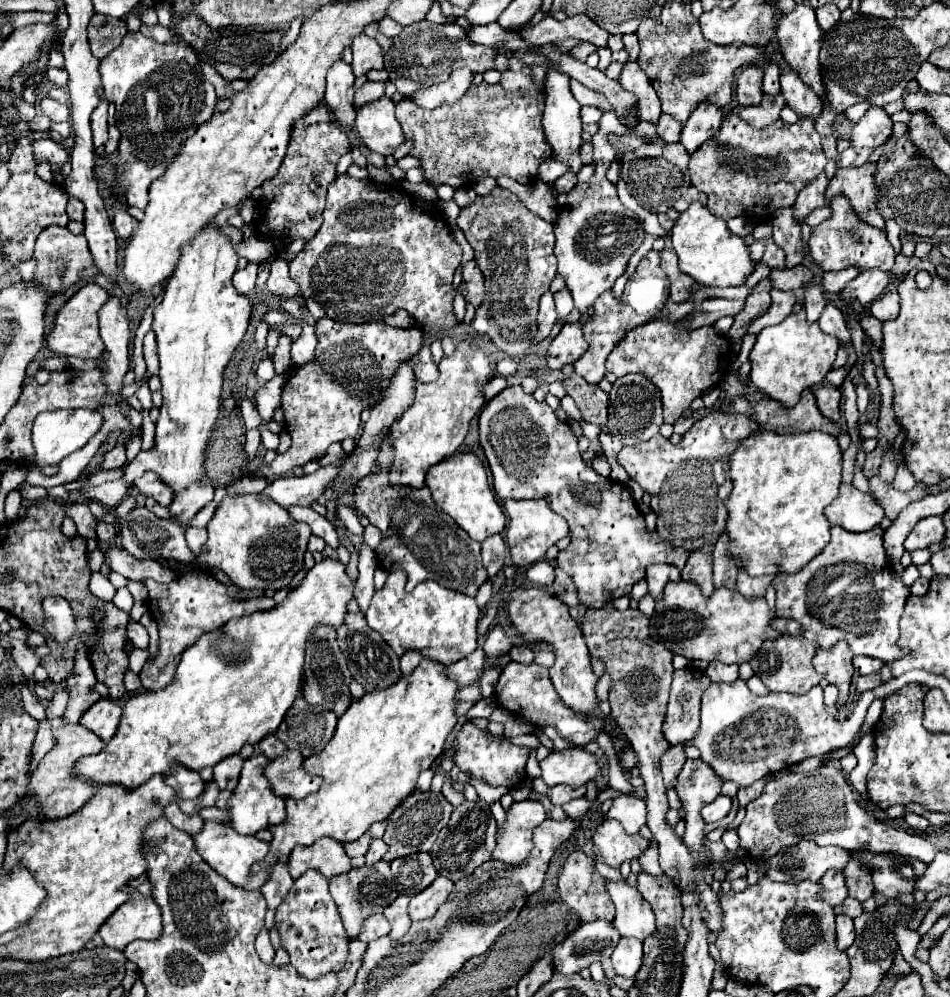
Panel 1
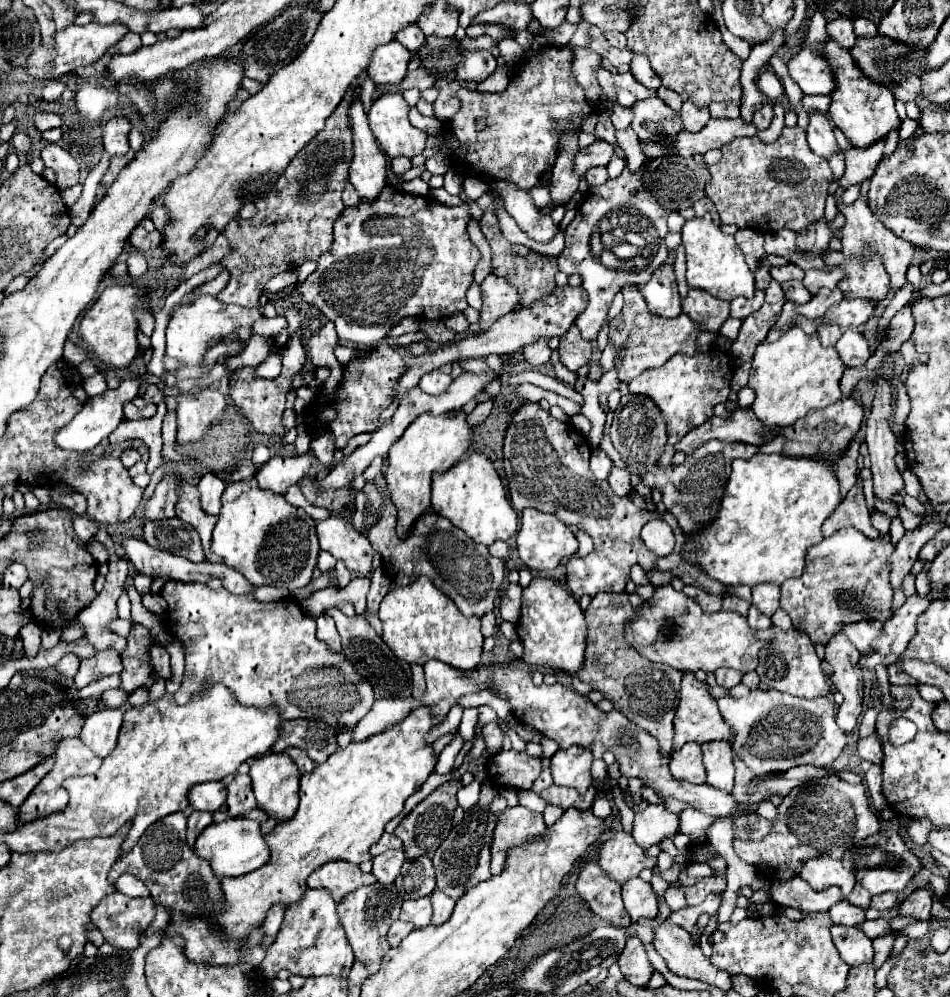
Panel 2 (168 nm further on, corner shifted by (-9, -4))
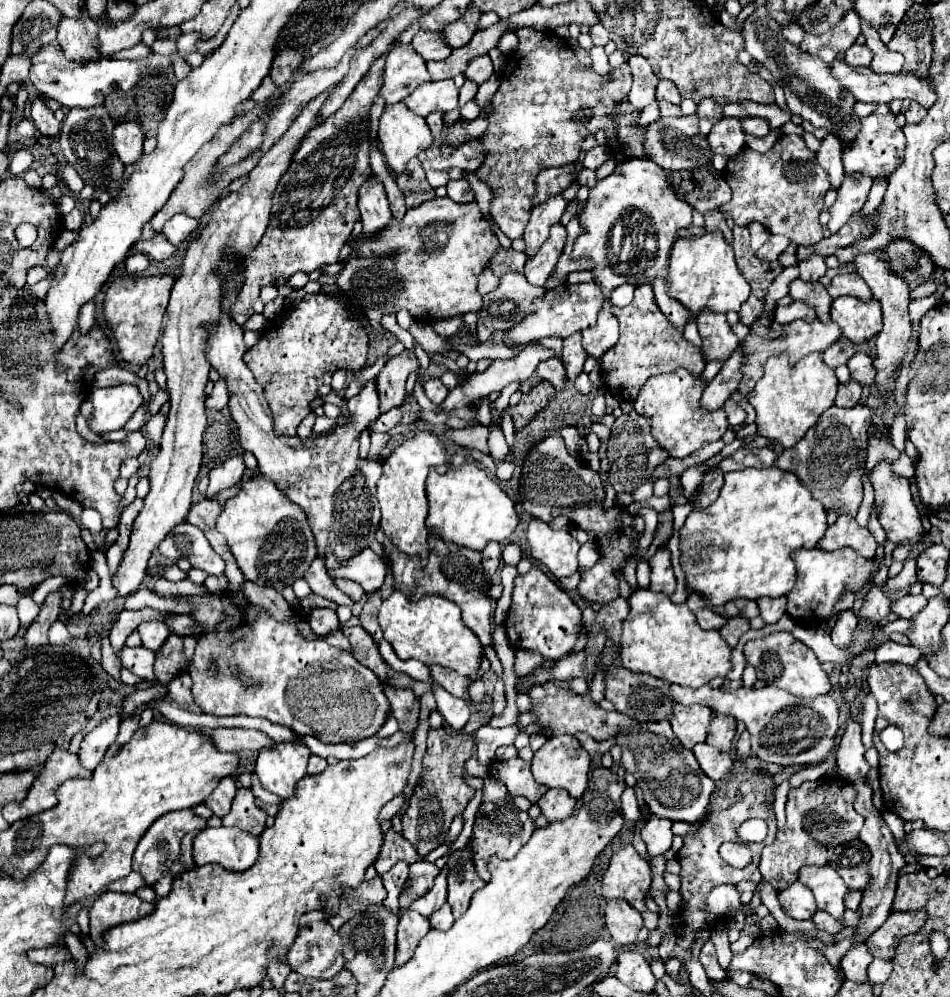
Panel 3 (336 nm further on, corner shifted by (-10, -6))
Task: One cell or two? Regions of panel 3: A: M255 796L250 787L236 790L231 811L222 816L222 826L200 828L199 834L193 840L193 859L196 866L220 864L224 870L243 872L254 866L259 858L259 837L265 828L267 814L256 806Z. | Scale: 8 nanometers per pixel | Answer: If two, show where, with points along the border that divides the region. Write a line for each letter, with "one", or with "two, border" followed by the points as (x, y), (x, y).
A: two, border (222, 826), (235, 825), (257, 837)

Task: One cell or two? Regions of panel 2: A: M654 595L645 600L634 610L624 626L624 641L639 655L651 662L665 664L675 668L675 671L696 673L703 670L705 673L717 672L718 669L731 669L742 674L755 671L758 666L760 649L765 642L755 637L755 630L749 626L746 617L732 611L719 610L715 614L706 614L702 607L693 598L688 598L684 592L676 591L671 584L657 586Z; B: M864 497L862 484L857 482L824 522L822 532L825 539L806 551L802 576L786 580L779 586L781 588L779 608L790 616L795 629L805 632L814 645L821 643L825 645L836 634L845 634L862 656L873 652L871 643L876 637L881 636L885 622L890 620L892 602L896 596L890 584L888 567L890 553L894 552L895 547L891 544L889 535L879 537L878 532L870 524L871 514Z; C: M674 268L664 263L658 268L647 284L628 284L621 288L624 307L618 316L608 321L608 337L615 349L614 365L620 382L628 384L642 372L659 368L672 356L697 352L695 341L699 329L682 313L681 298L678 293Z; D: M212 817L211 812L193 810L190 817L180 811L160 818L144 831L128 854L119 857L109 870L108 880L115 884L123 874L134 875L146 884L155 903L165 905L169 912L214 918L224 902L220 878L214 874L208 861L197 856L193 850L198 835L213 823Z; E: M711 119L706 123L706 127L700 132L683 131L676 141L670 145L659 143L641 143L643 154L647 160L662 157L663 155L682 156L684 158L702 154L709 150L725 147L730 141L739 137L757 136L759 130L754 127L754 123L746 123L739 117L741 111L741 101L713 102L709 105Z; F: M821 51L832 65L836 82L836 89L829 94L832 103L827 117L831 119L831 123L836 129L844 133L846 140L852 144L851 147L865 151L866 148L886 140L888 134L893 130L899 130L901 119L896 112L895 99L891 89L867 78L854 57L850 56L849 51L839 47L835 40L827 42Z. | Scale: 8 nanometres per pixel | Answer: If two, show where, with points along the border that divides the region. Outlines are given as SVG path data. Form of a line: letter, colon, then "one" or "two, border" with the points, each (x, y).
A: one
B: two, border (879, 537), (872, 539), (859, 530), (848, 526), (838, 529), (825, 538)
C: two, border (637, 285), (637, 289), (641, 293), (647, 307), (654, 314), (672, 318), (681, 313)
D: two, border (187, 817), (185, 842), (192, 849)
E: two, border (738, 117), (724, 118), (711, 119)
F: one

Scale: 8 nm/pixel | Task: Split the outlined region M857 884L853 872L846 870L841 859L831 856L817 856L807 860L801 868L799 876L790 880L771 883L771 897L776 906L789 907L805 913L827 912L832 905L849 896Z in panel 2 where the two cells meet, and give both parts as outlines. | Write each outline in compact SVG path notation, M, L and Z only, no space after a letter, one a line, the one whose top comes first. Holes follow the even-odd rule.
M817 856L807 860L799 878L817 892L830 887L840 888L843 899L849 896L857 884L853 872L844 868L841 859L832 859L831 856Z
M799 876L790 880L771 883L771 897L776 906L789 907L805 913L827 912L832 905L843 899L840 888L830 887L817 892Z

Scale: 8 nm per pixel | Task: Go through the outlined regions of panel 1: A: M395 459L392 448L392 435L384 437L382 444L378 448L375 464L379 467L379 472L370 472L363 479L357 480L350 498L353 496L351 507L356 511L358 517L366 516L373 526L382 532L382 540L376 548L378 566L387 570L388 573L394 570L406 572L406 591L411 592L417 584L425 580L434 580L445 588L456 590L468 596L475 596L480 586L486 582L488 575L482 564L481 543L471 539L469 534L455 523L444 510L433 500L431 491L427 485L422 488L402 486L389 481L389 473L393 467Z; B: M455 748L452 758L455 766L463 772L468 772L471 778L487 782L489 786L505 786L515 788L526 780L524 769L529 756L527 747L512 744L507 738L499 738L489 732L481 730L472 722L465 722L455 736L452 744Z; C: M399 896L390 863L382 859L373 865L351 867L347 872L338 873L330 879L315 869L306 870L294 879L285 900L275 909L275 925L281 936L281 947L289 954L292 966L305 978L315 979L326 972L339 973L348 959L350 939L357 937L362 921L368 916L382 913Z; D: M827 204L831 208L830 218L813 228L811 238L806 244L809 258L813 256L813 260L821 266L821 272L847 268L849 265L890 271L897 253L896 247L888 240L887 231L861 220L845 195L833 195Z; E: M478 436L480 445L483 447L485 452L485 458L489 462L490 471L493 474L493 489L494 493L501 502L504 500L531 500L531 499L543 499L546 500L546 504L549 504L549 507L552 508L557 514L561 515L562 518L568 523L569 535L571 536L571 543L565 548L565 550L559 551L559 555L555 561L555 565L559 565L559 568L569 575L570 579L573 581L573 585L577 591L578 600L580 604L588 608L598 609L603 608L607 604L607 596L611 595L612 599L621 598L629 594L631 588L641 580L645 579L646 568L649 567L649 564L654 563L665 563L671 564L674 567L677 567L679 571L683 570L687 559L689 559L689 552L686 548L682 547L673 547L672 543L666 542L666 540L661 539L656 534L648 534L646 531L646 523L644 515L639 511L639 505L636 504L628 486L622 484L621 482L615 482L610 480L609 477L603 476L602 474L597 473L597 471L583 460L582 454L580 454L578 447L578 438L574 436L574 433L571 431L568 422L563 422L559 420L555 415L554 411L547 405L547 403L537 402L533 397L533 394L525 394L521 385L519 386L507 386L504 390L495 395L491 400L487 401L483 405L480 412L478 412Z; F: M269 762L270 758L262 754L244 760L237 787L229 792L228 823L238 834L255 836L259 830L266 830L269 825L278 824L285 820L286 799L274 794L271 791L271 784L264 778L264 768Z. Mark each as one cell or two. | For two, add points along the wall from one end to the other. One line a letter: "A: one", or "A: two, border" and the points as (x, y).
A: one
B: one
C: two, border (328, 879), (328, 892), (337, 908), (344, 930), (350, 938)
D: one
E: one
F: one

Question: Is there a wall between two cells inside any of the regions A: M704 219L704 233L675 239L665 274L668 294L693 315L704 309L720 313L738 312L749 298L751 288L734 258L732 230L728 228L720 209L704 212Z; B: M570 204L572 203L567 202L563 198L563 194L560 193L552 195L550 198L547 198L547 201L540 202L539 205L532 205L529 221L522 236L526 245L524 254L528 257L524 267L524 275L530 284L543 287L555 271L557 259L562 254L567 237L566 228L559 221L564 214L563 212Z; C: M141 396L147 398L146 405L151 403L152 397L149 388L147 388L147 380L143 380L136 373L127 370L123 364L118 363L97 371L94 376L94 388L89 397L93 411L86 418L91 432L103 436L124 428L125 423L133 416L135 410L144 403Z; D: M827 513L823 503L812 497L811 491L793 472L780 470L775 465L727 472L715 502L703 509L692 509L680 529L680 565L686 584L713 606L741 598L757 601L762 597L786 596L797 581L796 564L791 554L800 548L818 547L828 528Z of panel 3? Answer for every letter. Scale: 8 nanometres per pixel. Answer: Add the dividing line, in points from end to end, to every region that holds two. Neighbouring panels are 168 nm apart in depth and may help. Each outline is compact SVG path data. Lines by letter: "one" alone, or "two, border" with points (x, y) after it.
A: two, border (705, 230), (718, 230), (726, 241), (732, 243)
B: two, border (558, 223), (556, 222), (549, 229), (546, 239), (533, 255), (528, 257)
C: two, border (94, 387), (110, 387), (118, 383), (127, 382), (132, 383), (141, 395)
D: one

